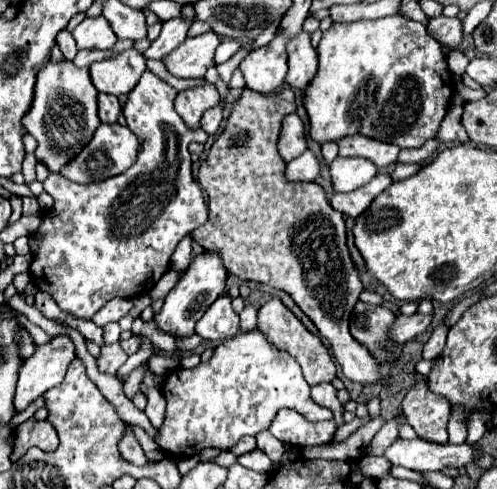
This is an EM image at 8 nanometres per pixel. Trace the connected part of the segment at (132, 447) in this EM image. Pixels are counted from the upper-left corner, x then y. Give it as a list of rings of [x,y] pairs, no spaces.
[[[129,429],[129,433],[125,433],[125,437],[121,439],[119,451],[121,451],[123,459],[129,461],[129,463],[133,463],[133,465],[145,465],[145,463],[147,463],[147,457],[145,457],[139,441],[133,437],[131,429]]]

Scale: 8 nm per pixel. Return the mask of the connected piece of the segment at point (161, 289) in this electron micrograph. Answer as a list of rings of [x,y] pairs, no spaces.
[[[169,271],[153,289],[151,289],[151,299],[155,301],[155,299],[165,299],[165,295],[173,289],[173,285],[179,281],[179,275],[177,275],[177,271]]]

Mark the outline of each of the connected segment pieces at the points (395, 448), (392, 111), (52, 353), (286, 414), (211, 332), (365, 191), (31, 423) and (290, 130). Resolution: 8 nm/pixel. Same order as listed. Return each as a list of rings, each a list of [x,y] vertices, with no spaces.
[[[397,439],[387,451],[387,457],[393,465],[401,465],[415,471],[441,471],[443,467],[465,467],[467,463],[475,461],[477,445],[433,445],[425,439]]]
[[[385,17],[385,19],[357,21],[357,23],[355,21],[353,23],[333,23],[333,27],[323,33],[323,37],[319,41],[319,47],[317,47],[317,53],[319,53],[319,69],[317,69],[311,85],[307,85],[305,97],[303,97],[303,105],[305,105],[307,115],[309,115],[309,137],[313,141],[327,143],[327,141],[339,141],[339,139],[345,139],[345,137],[351,137],[351,135],[365,135],[365,137],[371,137],[371,139],[377,139],[377,141],[393,143],[401,149],[417,149],[425,141],[435,137],[437,125],[441,123],[441,117],[445,117],[445,113],[451,105],[455,79],[453,79],[453,73],[449,73],[449,69],[447,69],[447,61],[445,61],[445,55],[441,53],[441,45],[433,37],[429,37],[423,23],[409,21],[405,17]]]
[[[53,337],[47,345],[37,347],[37,353],[33,357],[29,357],[29,361],[25,361],[19,367],[19,379],[17,379],[17,391],[15,391],[15,399],[13,399],[13,407],[17,413],[25,411],[37,397],[41,397],[47,389],[59,385],[67,373],[69,363],[75,359],[75,345],[69,337]]]
[[[281,409],[281,413],[277,413],[277,417],[271,423],[271,433],[279,441],[293,441],[299,447],[327,445],[333,441],[335,431],[337,431],[335,419],[311,423],[305,421],[299,413],[293,413],[291,409]]]
[[[221,295],[201,317],[201,321],[197,321],[197,329],[195,333],[199,333],[205,341],[225,341],[233,335],[237,335],[239,329],[239,315],[231,309],[231,297],[229,295]]]
[[[375,175],[373,181],[369,181],[369,185],[363,185],[361,189],[355,189],[353,193],[337,193],[329,199],[329,205],[333,209],[337,209],[339,213],[357,219],[369,205],[371,201],[391,185],[391,177],[389,175]]]
[[[29,419],[15,429],[11,459],[13,461],[21,459],[29,447],[39,447],[43,451],[53,451],[53,449],[57,449],[57,445],[59,445],[57,433],[55,433],[53,427],[49,427],[49,421]]]
[[[295,113],[283,117],[283,127],[281,127],[281,135],[279,135],[279,153],[285,159],[285,163],[299,157],[305,149],[307,149],[307,143],[303,137],[301,119]]]

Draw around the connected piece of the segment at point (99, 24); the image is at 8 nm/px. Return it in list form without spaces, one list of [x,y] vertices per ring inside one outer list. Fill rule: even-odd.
[[[85,17],[75,29],[73,39],[79,49],[111,49],[117,43],[117,35],[105,17]]]

